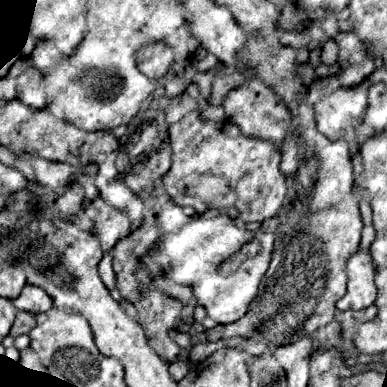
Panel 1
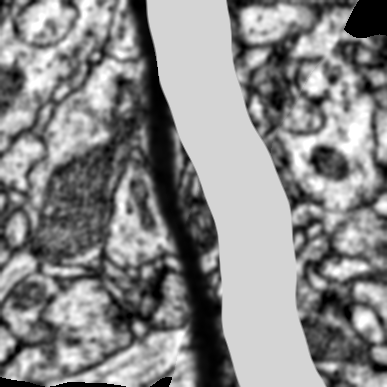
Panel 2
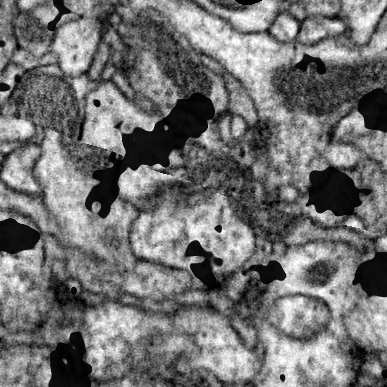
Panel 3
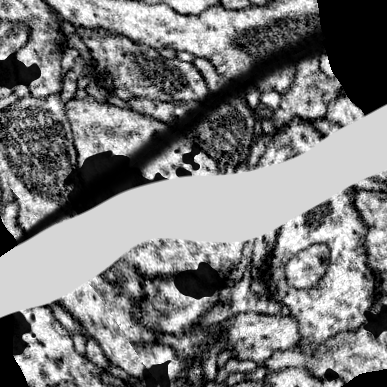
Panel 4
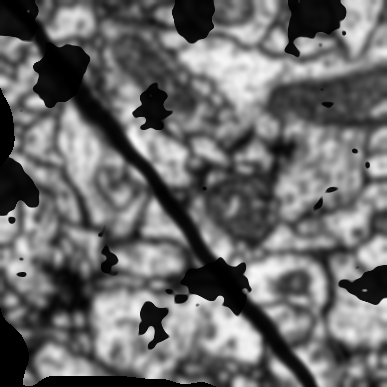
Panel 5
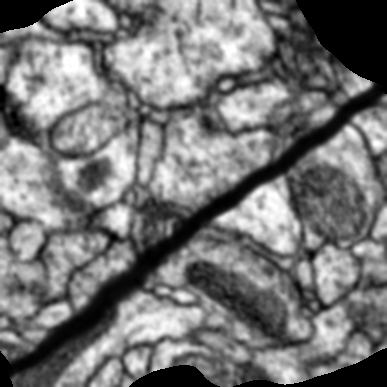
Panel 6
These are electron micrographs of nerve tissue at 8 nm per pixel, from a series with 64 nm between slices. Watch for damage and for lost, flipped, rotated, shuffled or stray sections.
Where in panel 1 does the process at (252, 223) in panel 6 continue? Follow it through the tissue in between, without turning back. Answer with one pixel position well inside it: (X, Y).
(192, 249)

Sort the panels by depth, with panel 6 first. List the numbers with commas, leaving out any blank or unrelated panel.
6, 5, 3, 4, 2, 1

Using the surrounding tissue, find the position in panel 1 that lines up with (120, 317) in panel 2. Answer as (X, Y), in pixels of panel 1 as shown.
(198, 369)

